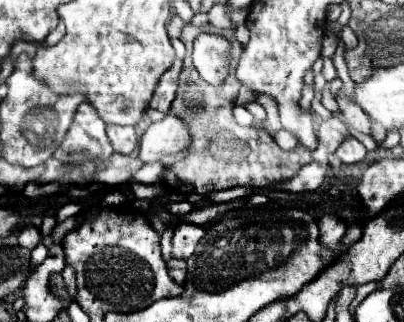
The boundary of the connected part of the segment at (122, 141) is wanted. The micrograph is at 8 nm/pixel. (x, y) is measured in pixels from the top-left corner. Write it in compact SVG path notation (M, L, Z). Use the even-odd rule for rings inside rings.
M108 125L106 135L114 147L114 153L130 155L138 147L138 135L134 127L120 127L120 125Z

